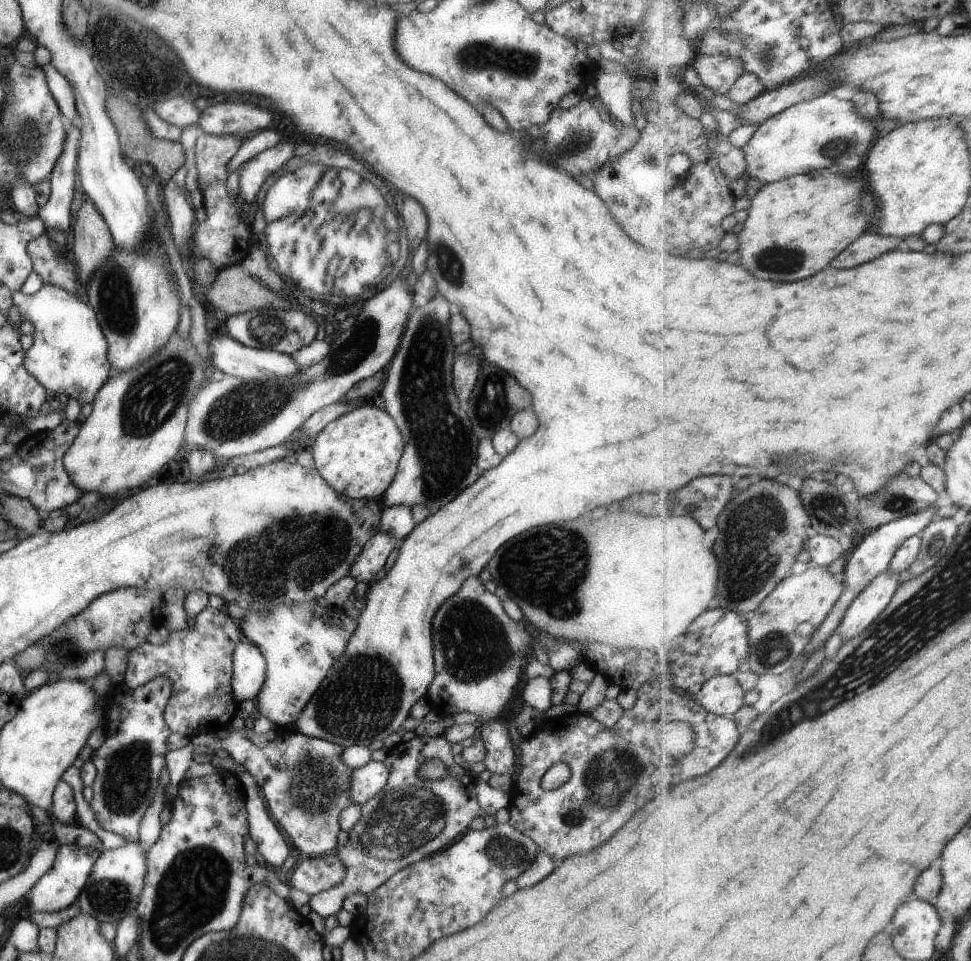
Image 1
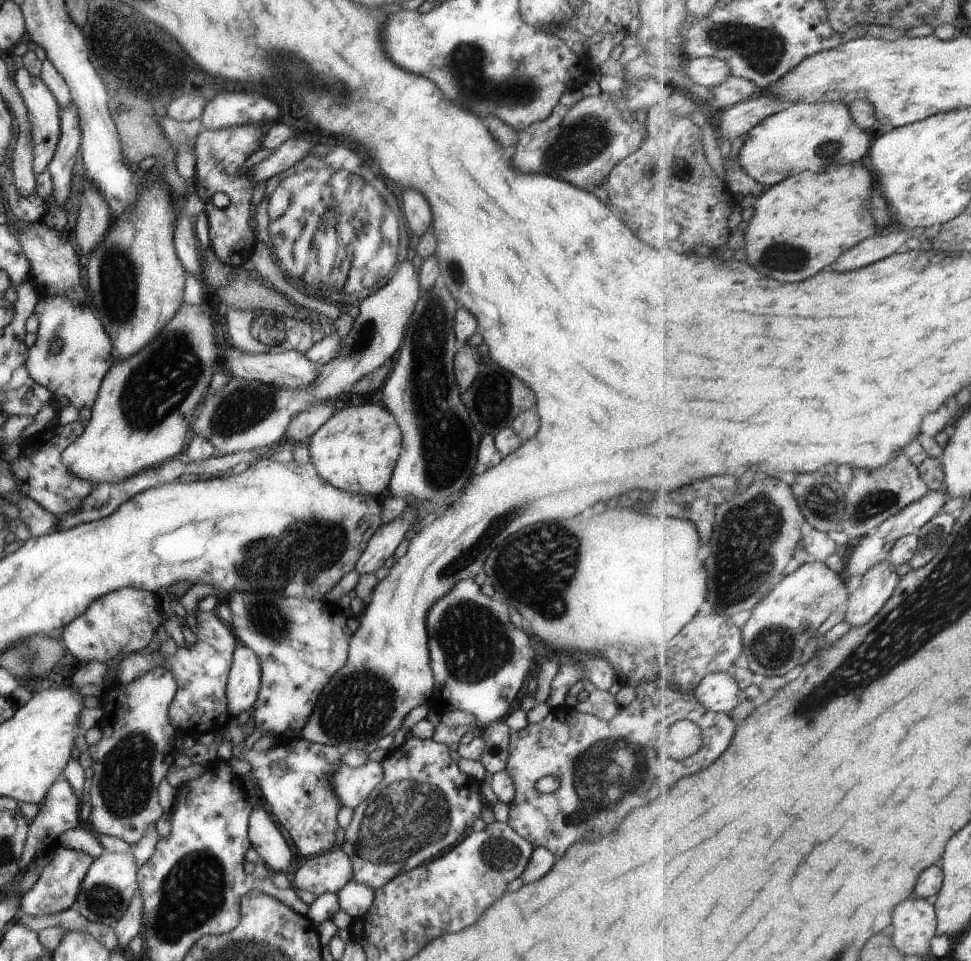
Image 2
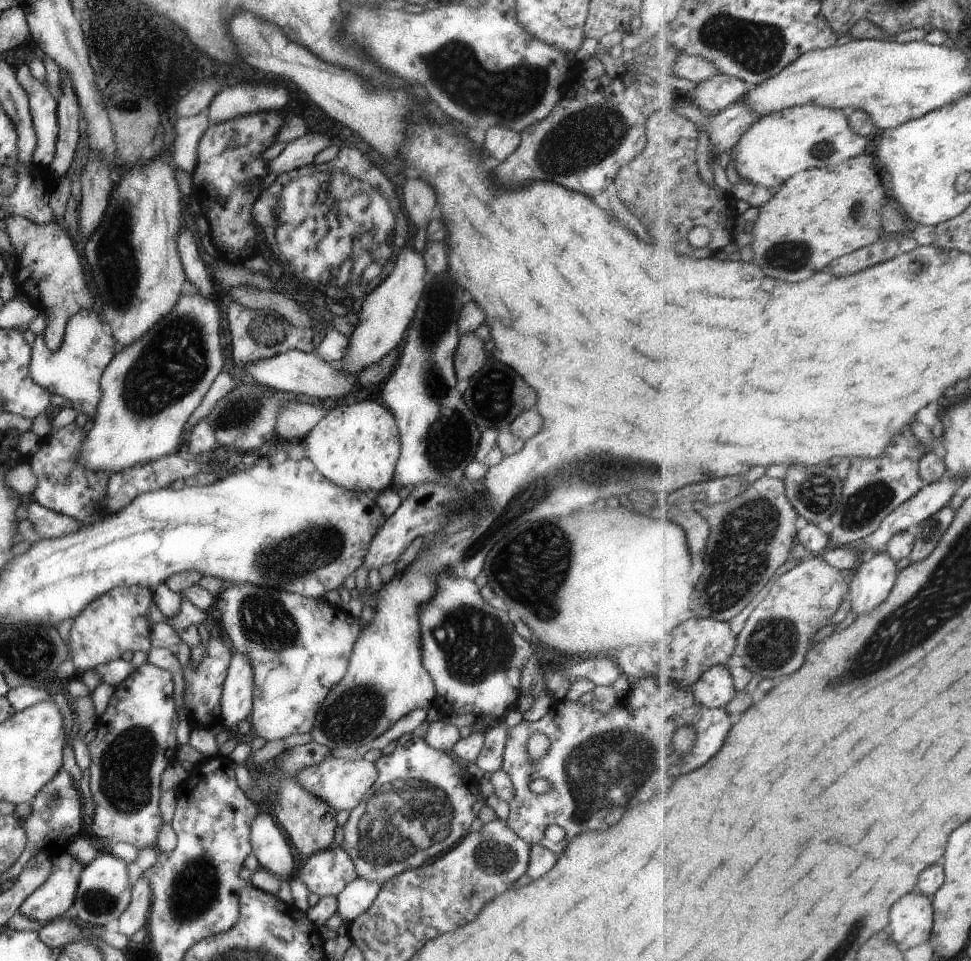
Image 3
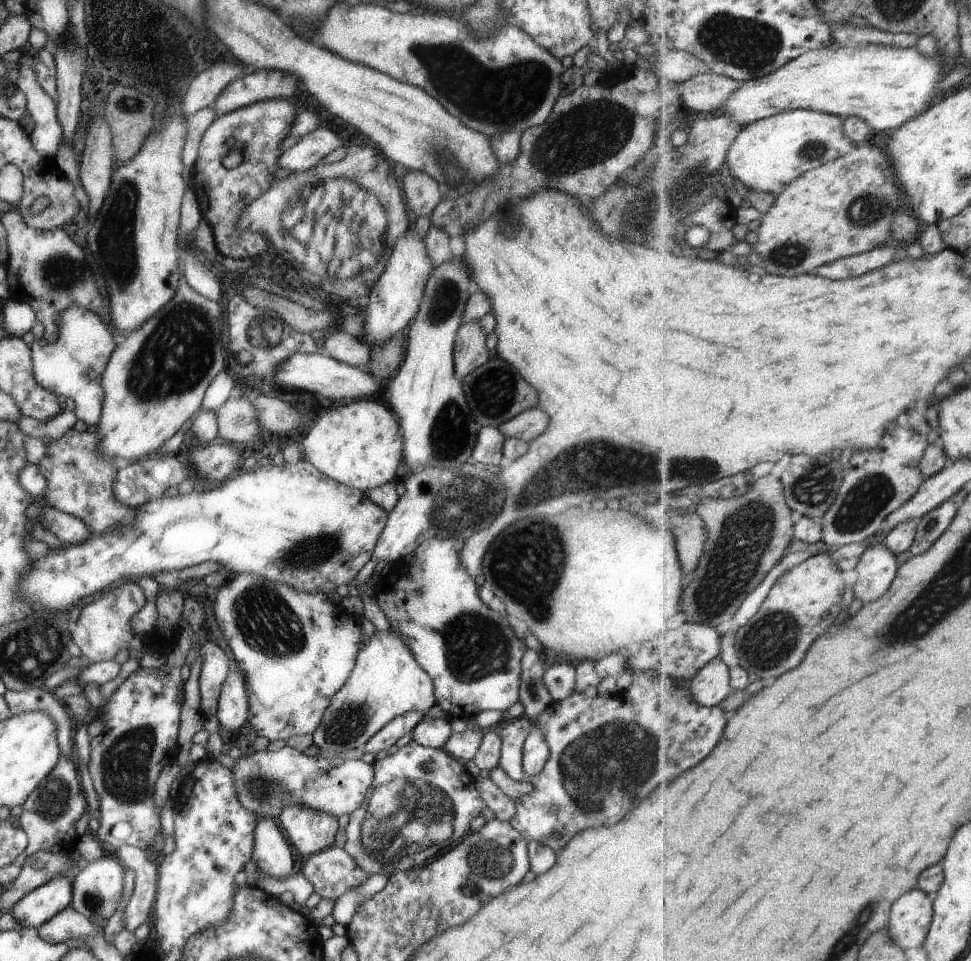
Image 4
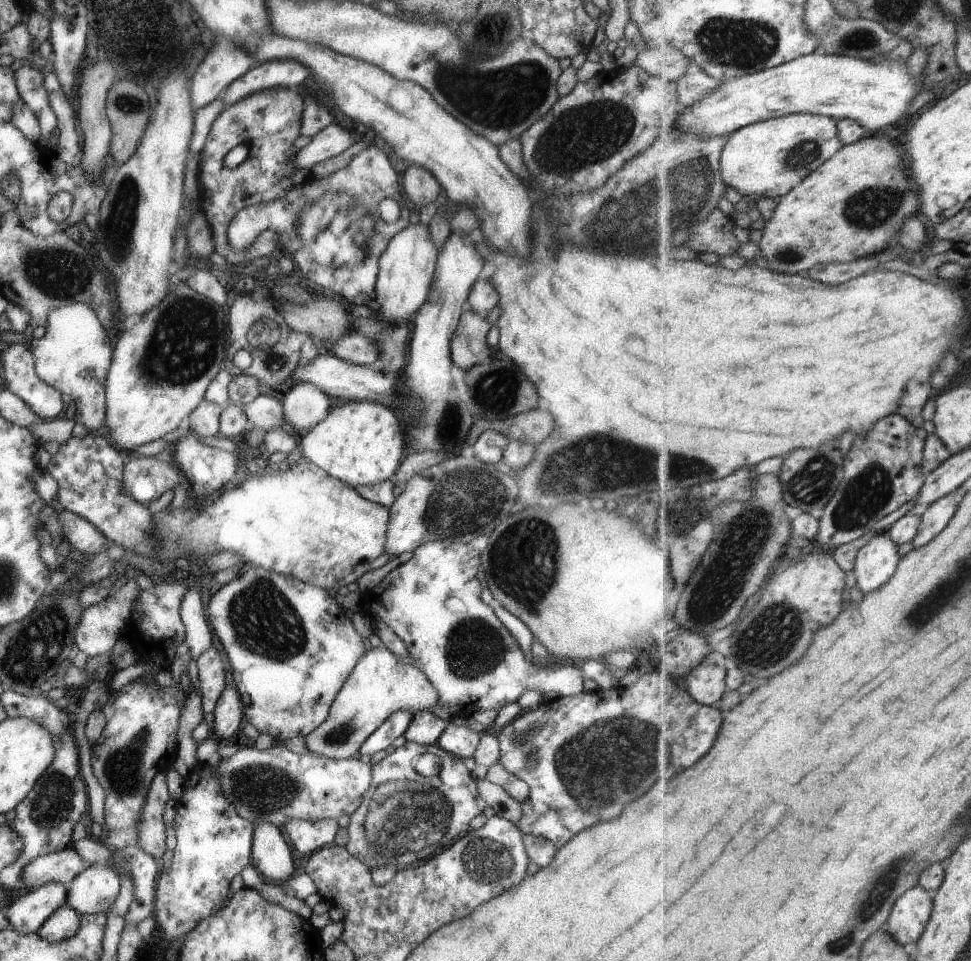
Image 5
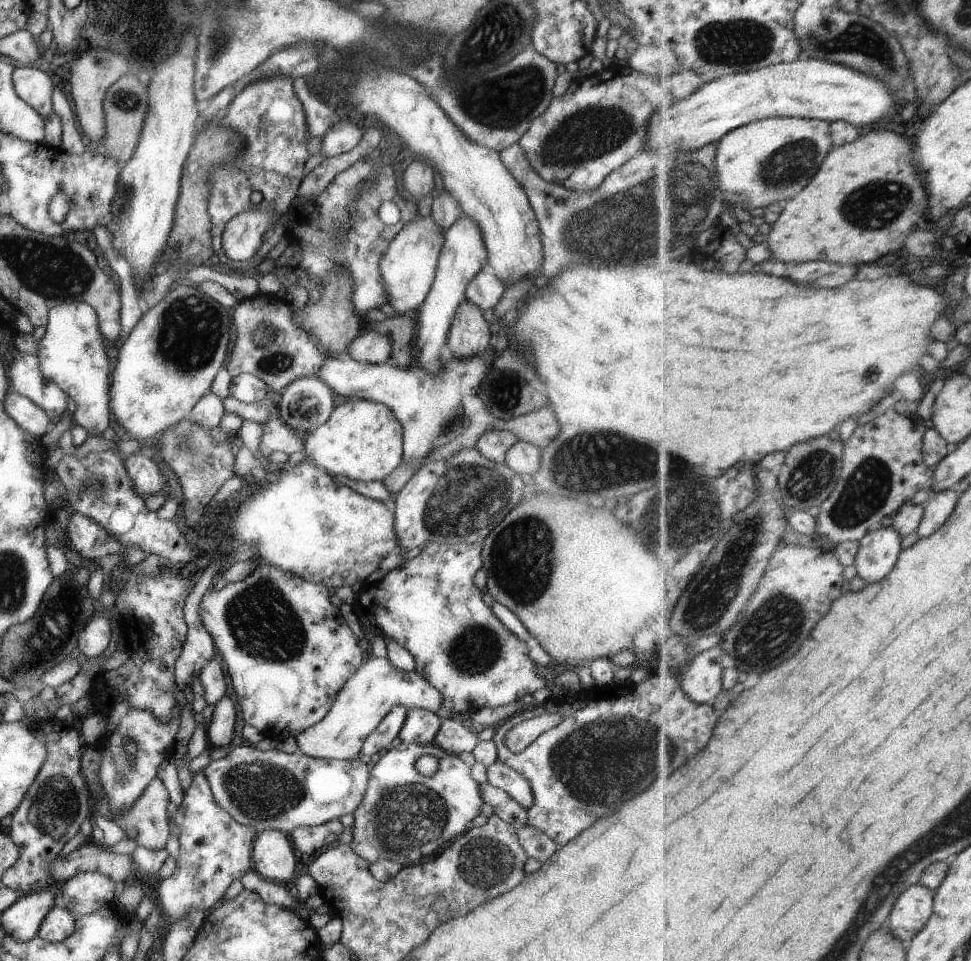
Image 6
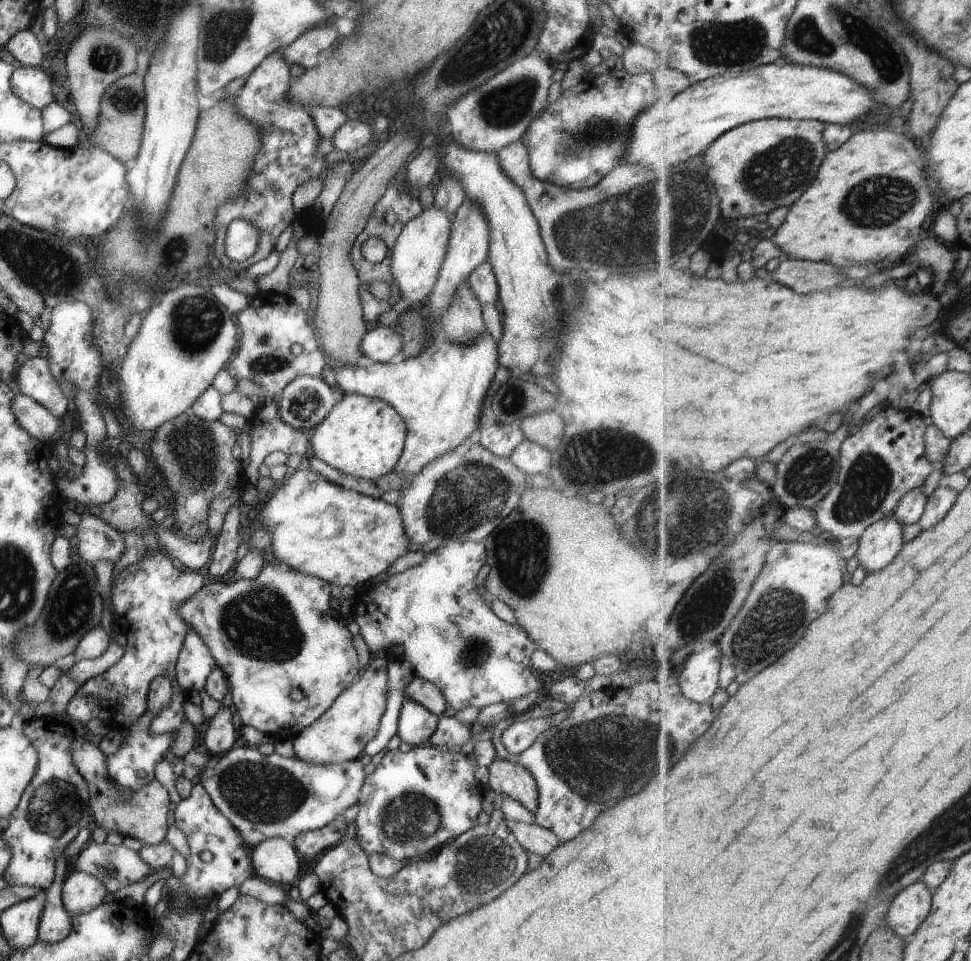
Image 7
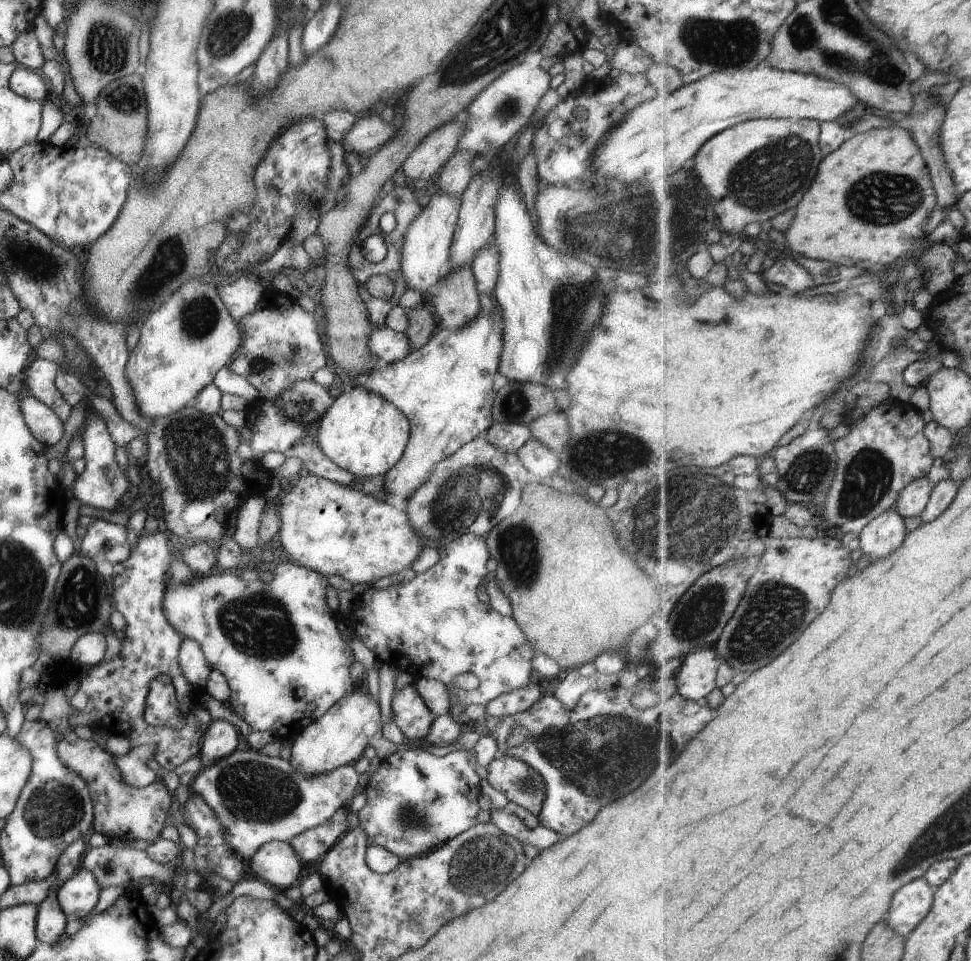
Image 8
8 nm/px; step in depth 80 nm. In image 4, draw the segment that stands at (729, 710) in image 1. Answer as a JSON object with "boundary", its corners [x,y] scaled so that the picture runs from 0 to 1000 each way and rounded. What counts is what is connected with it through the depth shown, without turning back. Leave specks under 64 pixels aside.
{"boundary":[[[742,683],[719,697],[706,713],[717,729],[726,736],[739,736],[755,719],[752,695]]]}

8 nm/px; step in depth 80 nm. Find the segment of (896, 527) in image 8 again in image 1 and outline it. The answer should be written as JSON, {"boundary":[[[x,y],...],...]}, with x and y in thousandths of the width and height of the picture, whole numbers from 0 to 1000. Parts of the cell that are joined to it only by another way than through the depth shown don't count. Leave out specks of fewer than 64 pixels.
{"boundary":[[[917,590],[905,599],[901,599],[897,608],[881,622],[876,633],[872,635],[863,658],[866,658],[872,666],[876,666],[878,662],[885,662],[918,629],[926,612],[926,599]]]}

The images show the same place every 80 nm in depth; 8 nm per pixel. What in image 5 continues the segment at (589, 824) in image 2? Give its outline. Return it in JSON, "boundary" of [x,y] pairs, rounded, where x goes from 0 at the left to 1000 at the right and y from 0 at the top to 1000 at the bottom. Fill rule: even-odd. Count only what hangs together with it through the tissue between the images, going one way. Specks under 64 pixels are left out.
{"boundary":[[[659,698],[656,710],[646,717],[633,714],[615,716],[612,720],[598,719],[535,741],[511,764],[513,794],[545,819],[542,831],[535,836],[537,851],[529,858],[537,868],[562,872],[572,882],[578,882],[596,864],[637,849],[642,839],[658,830],[675,812],[691,812],[732,780],[745,753],[740,739],[737,734],[717,729],[702,708],[690,700],[660,701]],[[550,751],[556,753],[556,759],[547,761],[546,753]],[[539,761],[546,763],[535,769]],[[549,785],[550,794],[544,796],[542,788]]]}

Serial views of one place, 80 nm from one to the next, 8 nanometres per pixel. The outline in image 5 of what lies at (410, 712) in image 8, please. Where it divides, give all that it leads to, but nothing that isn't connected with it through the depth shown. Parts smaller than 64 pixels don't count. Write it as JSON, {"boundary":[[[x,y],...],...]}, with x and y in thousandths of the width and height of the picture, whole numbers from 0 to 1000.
{"boundary":[[[440,739],[428,741],[416,758],[414,770],[436,776],[446,775],[448,770],[453,767],[460,752],[461,750],[452,748]]]}

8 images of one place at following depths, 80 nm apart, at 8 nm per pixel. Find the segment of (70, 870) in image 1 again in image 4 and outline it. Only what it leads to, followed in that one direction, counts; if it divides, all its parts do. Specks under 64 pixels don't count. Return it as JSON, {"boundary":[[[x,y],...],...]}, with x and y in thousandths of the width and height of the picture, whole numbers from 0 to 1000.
{"boundary":[[[58,912],[26,929],[9,947],[20,965],[39,966],[72,938],[74,915]]]}

